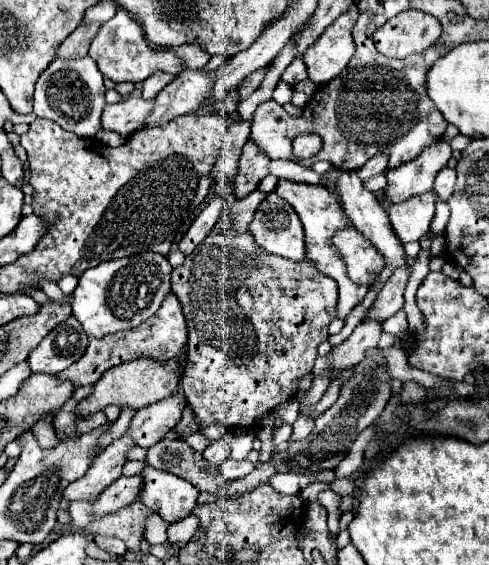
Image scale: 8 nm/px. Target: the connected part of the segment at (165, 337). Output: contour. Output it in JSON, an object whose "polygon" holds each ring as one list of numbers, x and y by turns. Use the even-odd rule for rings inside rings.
{"polygon":[[169,293,163,299,163,305,157,309,157,313,149,317,145,323,141,323,139,327,129,331,119,331,117,335,105,335,105,339,91,339,85,355,79,361,75,361,69,369,61,371,57,379,69,381,73,387,93,385,111,367,117,367,131,359,139,359,141,355,149,355,165,363,169,359,175,359,177,355,185,355,185,345,187,345,187,323,183,317,183,309,181,309,181,303,177,301,177,295]]}

